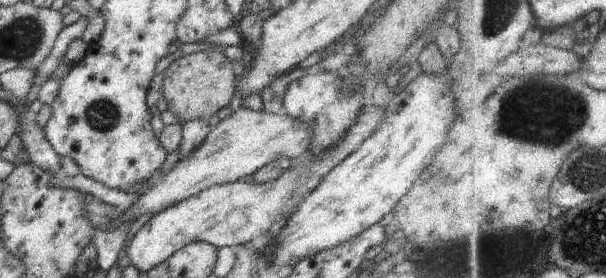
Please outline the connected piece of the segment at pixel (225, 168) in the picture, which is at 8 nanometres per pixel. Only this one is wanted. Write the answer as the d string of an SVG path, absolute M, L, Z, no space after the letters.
M240 106L236 113L213 121L204 143L194 149L190 157L179 160L172 171L162 175L161 181L157 181L138 201L132 203L132 207L127 209L132 215L129 221L134 222L146 213L160 213L208 187L234 183L242 177L254 175L273 161L300 157L310 149L310 145L312 129L308 123L285 113L257 112Z

